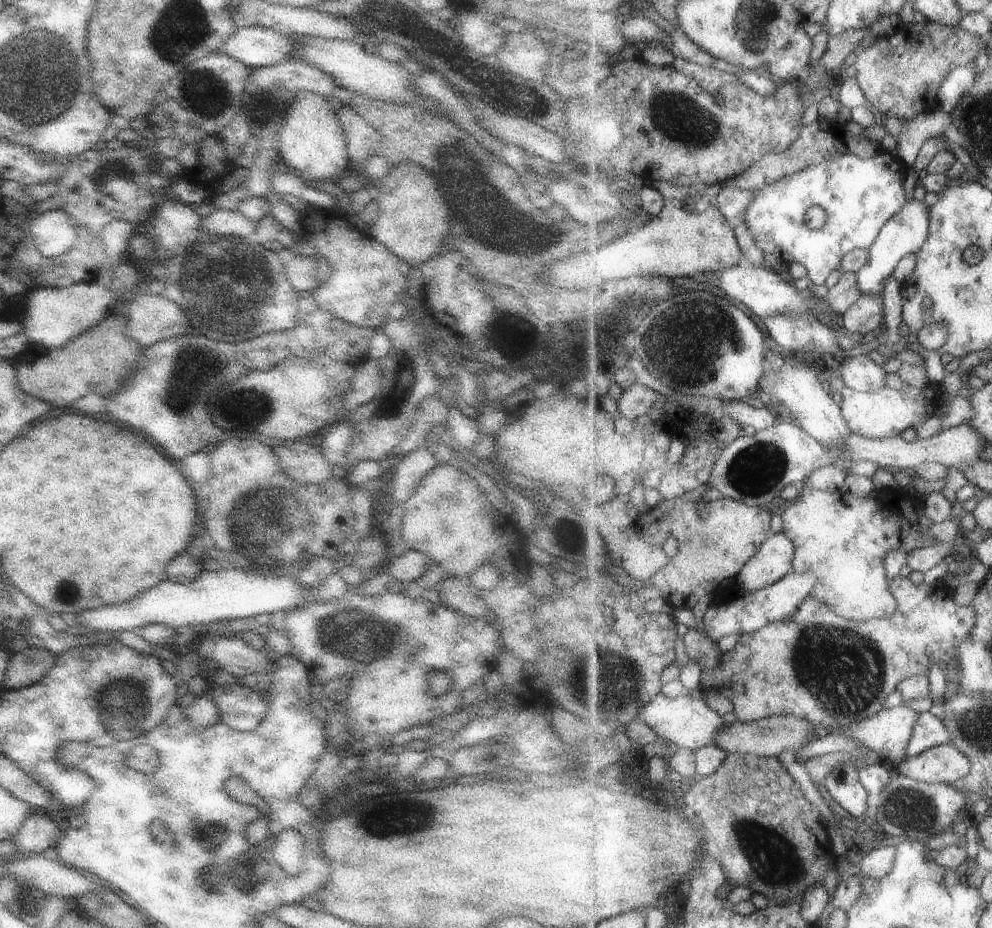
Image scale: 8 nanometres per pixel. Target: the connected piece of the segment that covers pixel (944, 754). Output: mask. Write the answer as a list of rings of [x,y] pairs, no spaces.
[[[945,743],[921,751],[896,766],[898,773],[916,781],[955,783],[972,770],[972,761],[956,745]]]

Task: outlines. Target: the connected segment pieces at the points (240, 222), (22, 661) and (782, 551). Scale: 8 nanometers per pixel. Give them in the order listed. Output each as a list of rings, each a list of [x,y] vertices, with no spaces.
[[[215,209],[213,213],[200,220],[200,230],[206,233],[239,236],[249,239],[255,235],[255,225],[253,221],[243,217],[239,211],[229,211]]]
[[[27,647],[21,652],[13,653],[9,659],[2,688],[18,689],[41,680],[55,664],[55,659],[56,656],[45,647]]]
[[[782,532],[771,535],[741,569],[735,581],[742,590],[748,592],[775,584],[794,570],[795,554],[796,546],[788,536]]]

